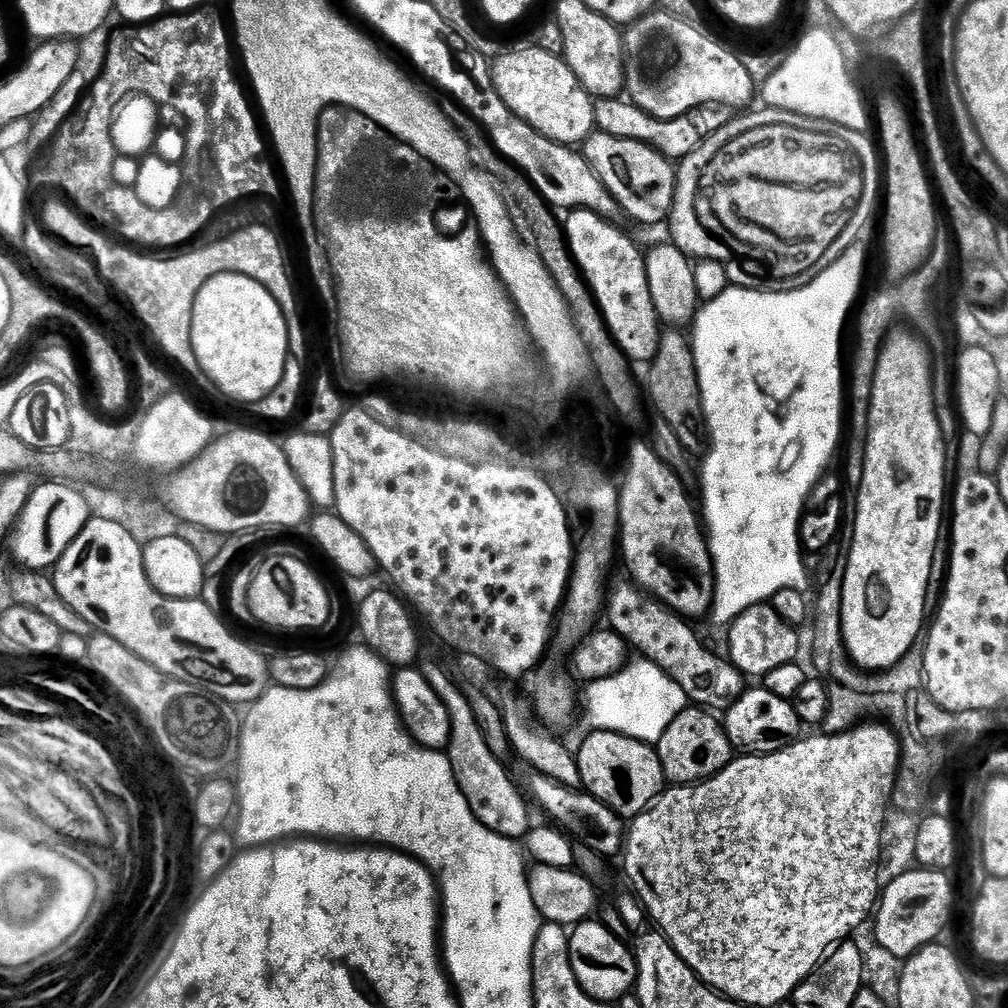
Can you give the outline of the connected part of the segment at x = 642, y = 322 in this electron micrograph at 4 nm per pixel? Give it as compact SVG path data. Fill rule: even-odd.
M577 208L569 211L563 217L564 236L568 239L568 249L576 259L576 265L580 267L585 280L592 288L592 293L596 296L596 303L600 305L604 321L608 323L608 328L612 336L618 342L618 346L627 354L629 360L633 362L651 362L658 354L660 337L662 335L662 325L660 318L654 310L654 298L650 298L650 282L646 278L645 253L640 252L640 248L626 236L617 225L609 220L603 220L598 214L594 214L585 208Z

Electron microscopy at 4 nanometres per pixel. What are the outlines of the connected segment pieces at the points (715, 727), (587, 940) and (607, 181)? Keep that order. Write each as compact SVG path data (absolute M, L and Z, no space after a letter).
M689 706L682 714L678 714L678 718L674 718L674 722L670 722L666 734L662 734L659 744L655 745L665 781L676 786L698 784L717 776L733 760L734 749L724 732L723 723L712 716L715 715L711 711Z
M590 918L575 925L569 935L571 966L579 985L592 998L605 1004L618 1002L624 995L629 995L636 984L637 966L635 953L597 919Z
M593 130L584 139L582 155L594 174L598 174L606 190L610 190L625 217L628 215L640 224L663 225L667 221L676 189L676 168L673 161L642 142L614 138L614 134L599 130Z

